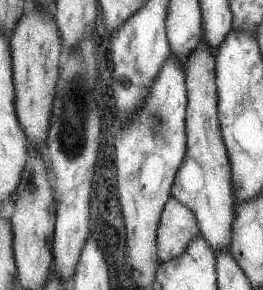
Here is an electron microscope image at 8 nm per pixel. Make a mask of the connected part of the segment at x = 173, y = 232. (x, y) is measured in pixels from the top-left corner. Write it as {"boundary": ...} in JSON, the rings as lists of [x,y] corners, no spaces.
{"boundary":[[[170,196],[161,211],[156,230],[156,253],[159,262],[179,256],[198,234],[194,214]]]}

